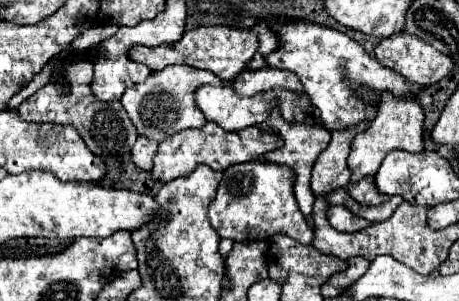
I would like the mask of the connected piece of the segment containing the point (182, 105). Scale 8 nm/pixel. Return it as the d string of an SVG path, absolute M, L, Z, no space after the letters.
M167 66L161 72L151 72L145 82L135 84L133 88L125 90L125 94L121 96L121 104L125 106L139 136L151 138L151 142L163 142L165 138L177 134L179 130L205 126L207 118L195 106L195 100L193 100L195 90L205 84L231 86L231 82L223 82L221 78L217 78L215 74L205 72L205 70L197 70L191 66Z

